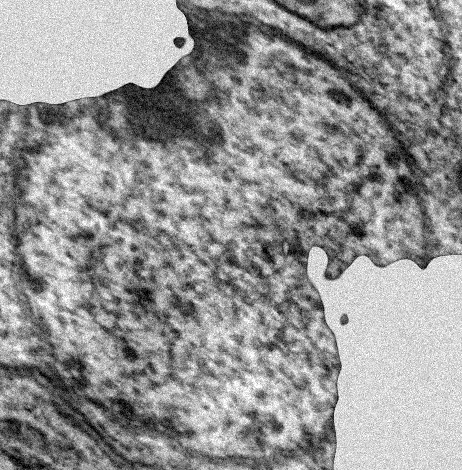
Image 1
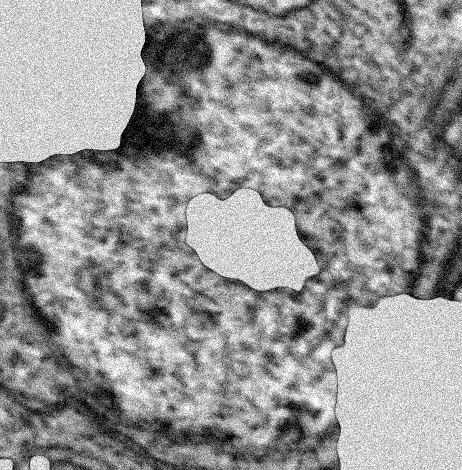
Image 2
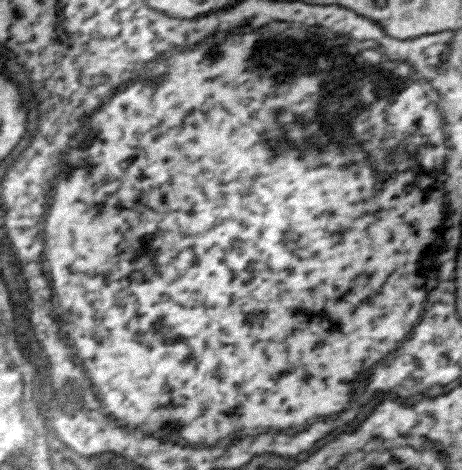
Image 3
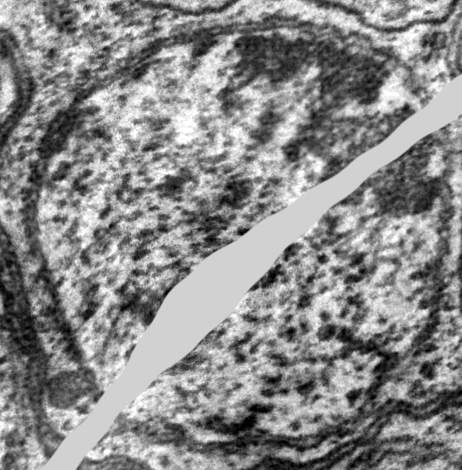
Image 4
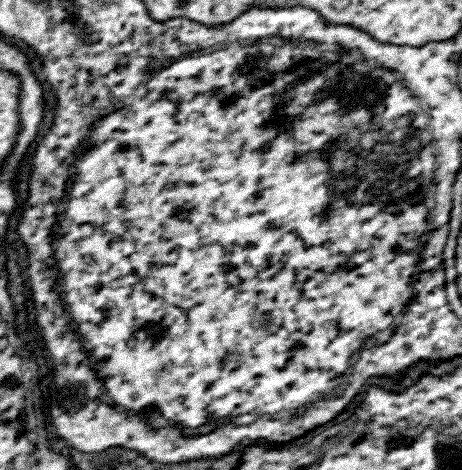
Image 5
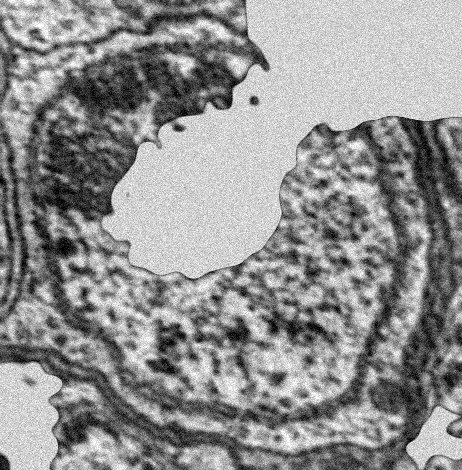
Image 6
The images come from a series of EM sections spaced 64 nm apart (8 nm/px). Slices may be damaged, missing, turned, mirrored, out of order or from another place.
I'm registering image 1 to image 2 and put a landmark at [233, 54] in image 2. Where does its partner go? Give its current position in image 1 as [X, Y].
[270, 58]

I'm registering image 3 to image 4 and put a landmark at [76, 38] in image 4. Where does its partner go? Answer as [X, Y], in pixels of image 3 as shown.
[89, 52]

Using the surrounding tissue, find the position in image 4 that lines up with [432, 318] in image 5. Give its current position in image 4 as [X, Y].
[447, 334]

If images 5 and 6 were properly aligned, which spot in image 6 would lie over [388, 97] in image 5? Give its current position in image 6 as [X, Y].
[73, 97]

